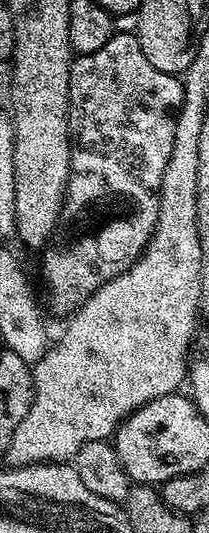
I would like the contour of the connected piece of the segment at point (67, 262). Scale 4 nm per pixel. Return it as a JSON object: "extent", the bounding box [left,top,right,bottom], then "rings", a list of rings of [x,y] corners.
{"extent":[40,31,185,313],"rings":[[[114,31],[113,36],[100,50],[95,50],[86,56],[78,55],[69,65],[69,122],[75,126],[75,159],[71,164],[69,173],[69,185],[65,191],[65,204],[61,207],[59,221],[59,236],[56,242],[50,243],[40,253],[41,268],[45,271],[45,280],[49,283],[49,304],[57,312],[72,313],[80,308],[81,303],[101,285],[123,274],[135,261],[143,255],[145,247],[149,245],[149,239],[157,229],[159,218],[159,198],[161,197],[161,183],[163,182],[163,170],[167,170],[167,162],[171,156],[171,146],[175,142],[175,126],[177,125],[177,111],[181,109],[181,102],[185,98],[184,83],[174,73],[155,70],[143,54],[143,46],[139,46],[136,35],[132,31]]]}

